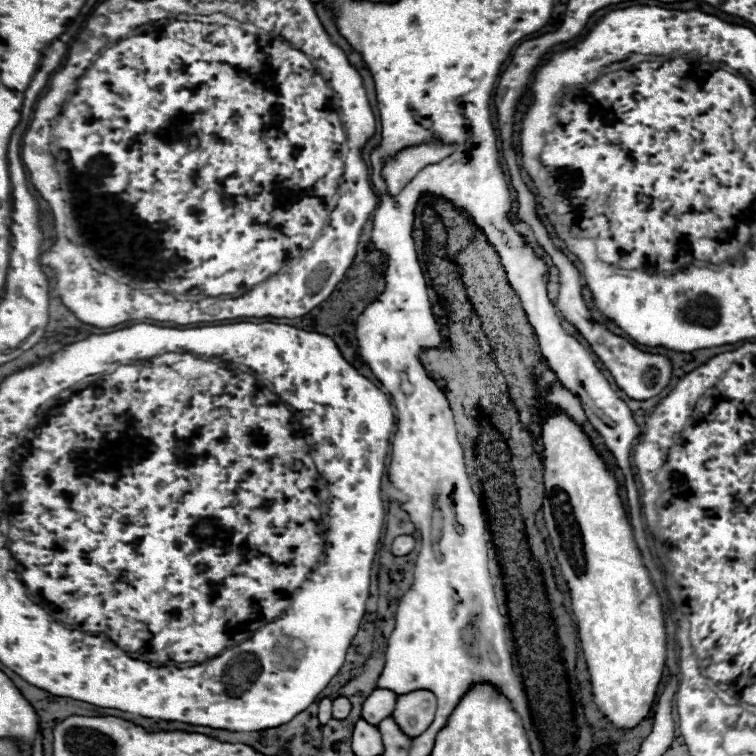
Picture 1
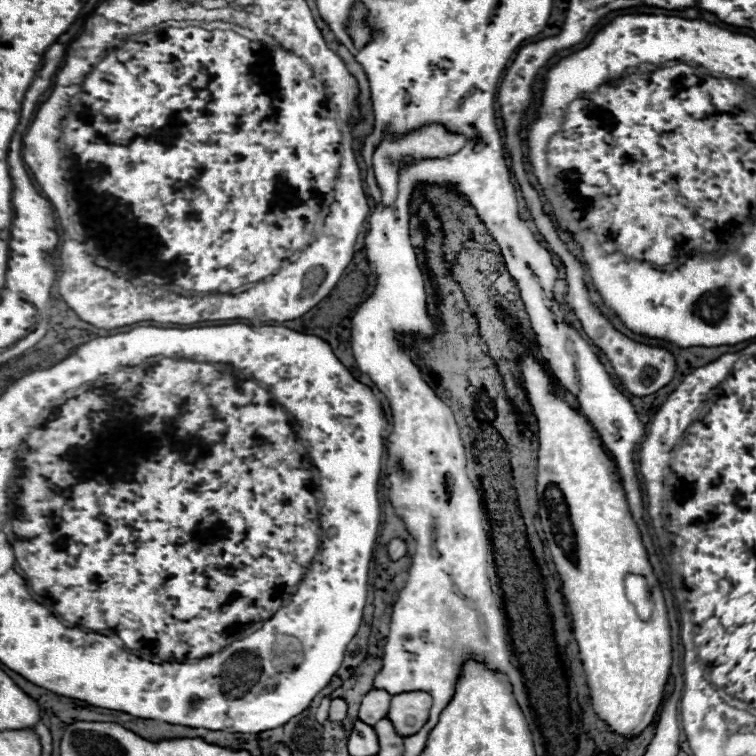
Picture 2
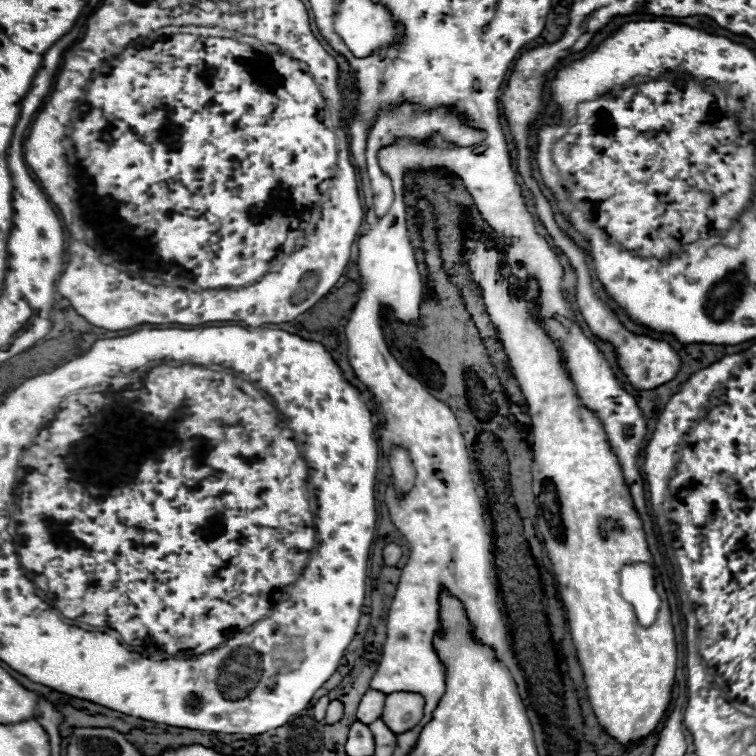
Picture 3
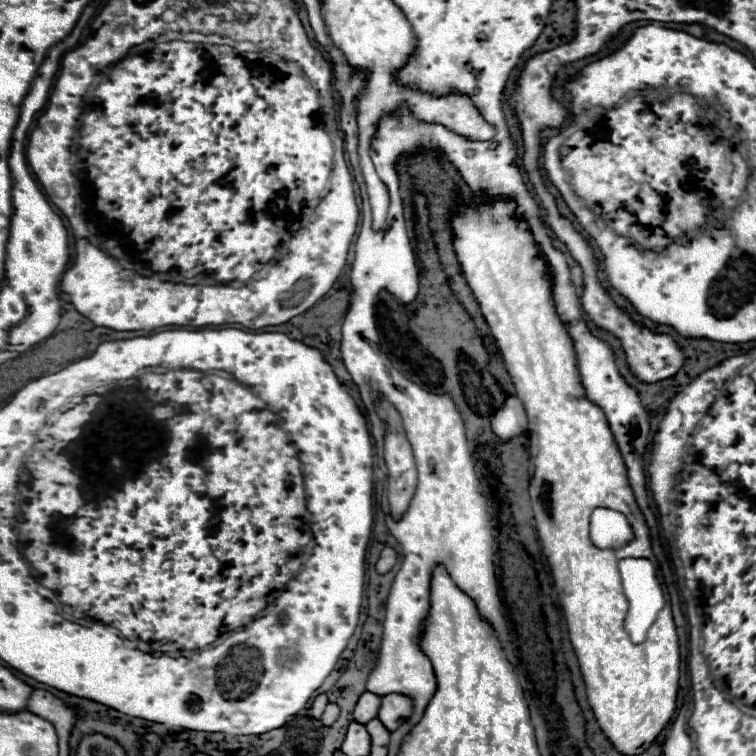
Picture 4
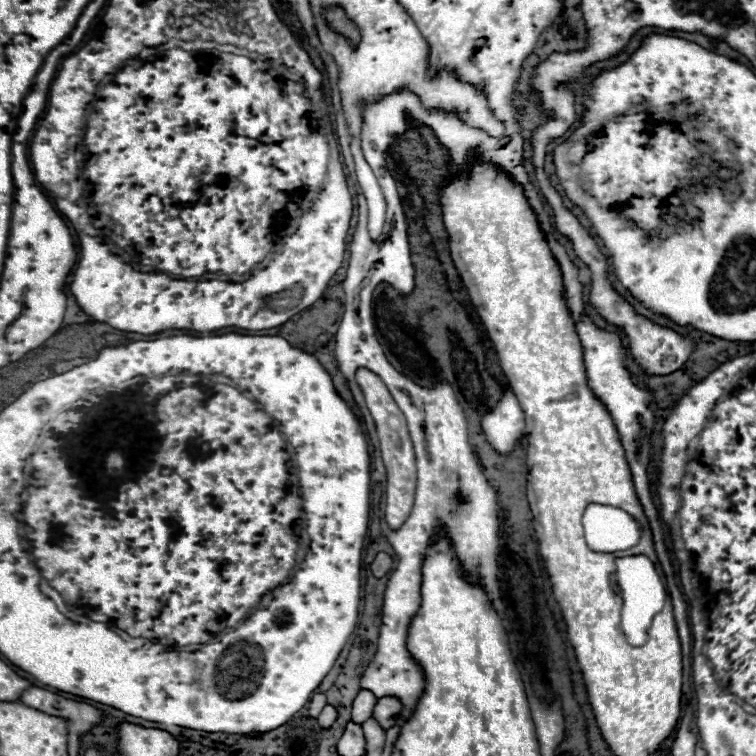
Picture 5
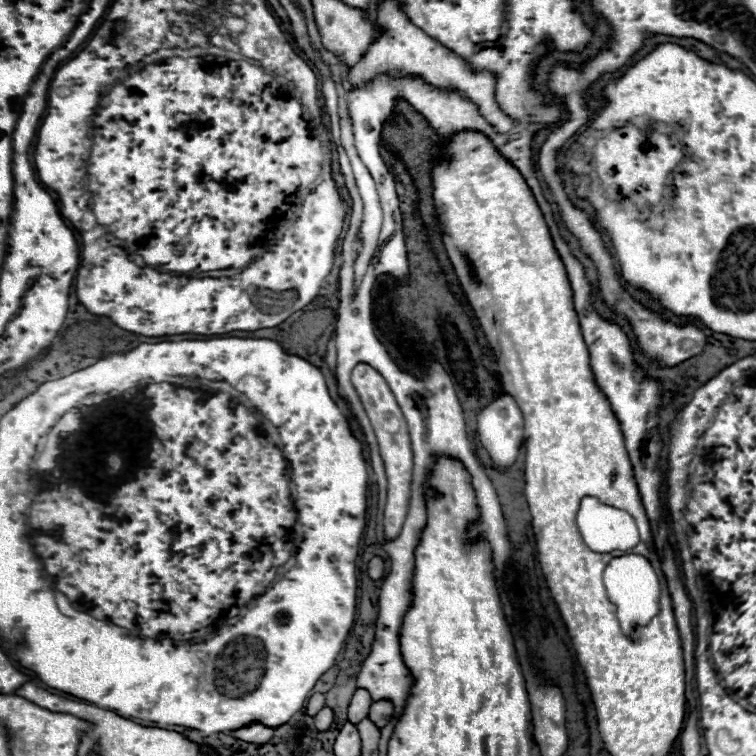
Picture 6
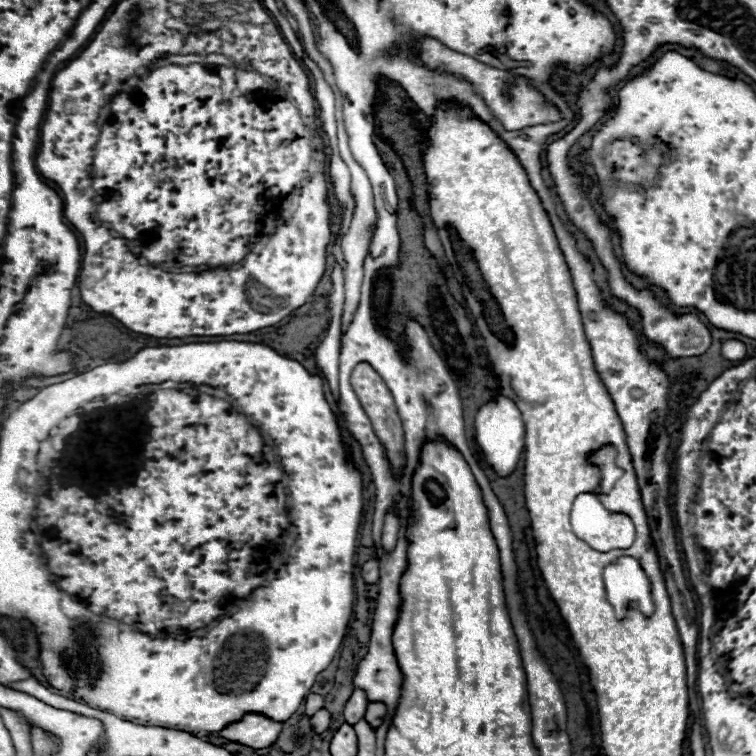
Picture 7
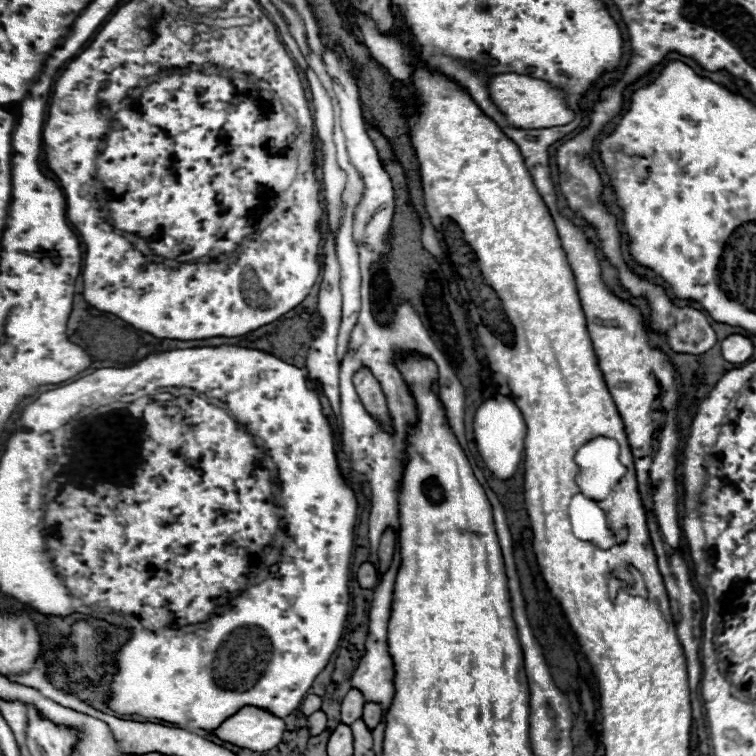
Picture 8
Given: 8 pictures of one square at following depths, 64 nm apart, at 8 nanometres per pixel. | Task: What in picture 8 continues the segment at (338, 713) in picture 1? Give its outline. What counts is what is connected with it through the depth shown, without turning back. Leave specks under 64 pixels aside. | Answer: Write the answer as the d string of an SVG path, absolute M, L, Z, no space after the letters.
M322 710L314 712L312 716L308 716L308 728L310 728L310 734L312 736L324 732L326 730L326 724L328 724L328 716Z

